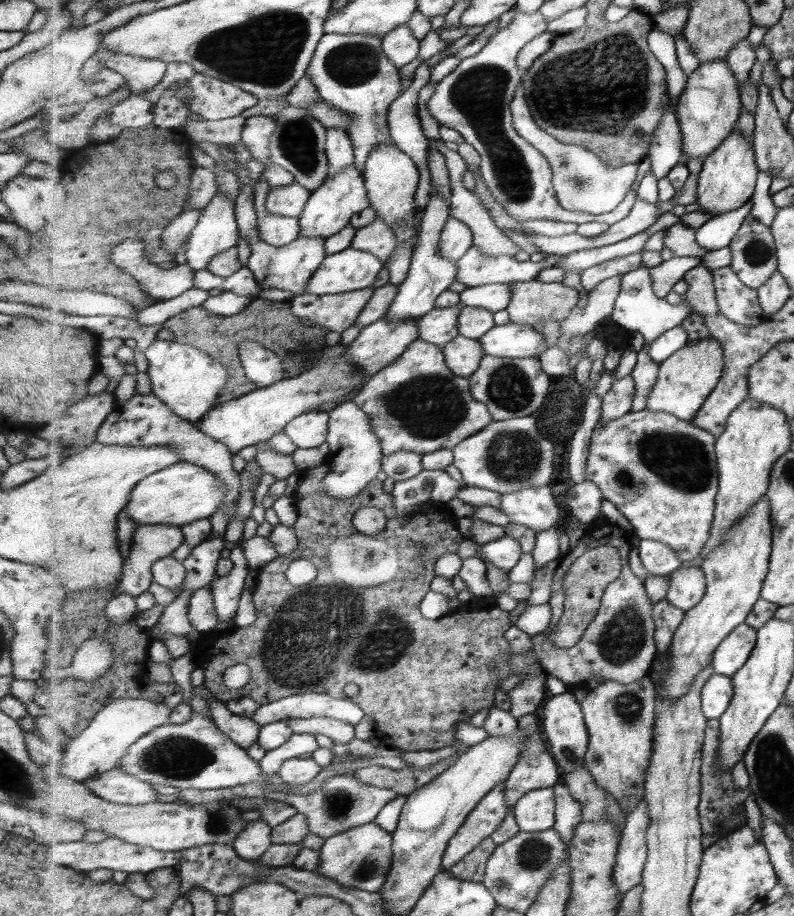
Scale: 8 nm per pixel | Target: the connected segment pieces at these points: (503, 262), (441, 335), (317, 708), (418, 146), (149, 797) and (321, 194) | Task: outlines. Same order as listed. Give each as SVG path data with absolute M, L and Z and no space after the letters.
M473 245L457 262L457 281L468 287L485 284L507 284L529 282L546 268L559 266L564 256L554 254L542 259L539 264L531 261L519 262L509 255L489 256Z
M463 303L454 307L436 306L418 319L419 336L427 342L443 348L460 335L458 318Z
M308 692L286 696L281 700L263 704L251 717L263 727L280 721L298 721L311 718L333 718L354 727L365 718L363 707L351 699L335 698L328 694Z
M426 60L415 70L409 87L395 99L387 110L387 119L394 144L399 146L417 162L421 170L421 162L425 162L425 152L429 152L429 140L423 134L419 119L419 91L429 83L431 70Z
M118 767L99 773L97 778L86 779L83 784L86 784L93 791L93 794L96 794L99 798L104 798L115 804L142 805L157 800L158 792L150 782L139 780Z
M356 164L336 172L321 187L312 191L306 207L303 209L299 222L301 238L323 238L325 240L339 234L345 227L350 226L351 218L371 206L366 187L364 173Z

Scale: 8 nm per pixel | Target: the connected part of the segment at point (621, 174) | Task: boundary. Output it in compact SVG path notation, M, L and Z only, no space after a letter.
M522 84L518 87L511 104L511 112L519 134L538 148L551 163L554 172L554 187L563 208L590 215L604 215L613 212L630 194L633 186L637 185L639 163L611 168L606 161L603 161L590 149L581 148L575 144L563 144L549 132L543 130L538 121L534 119Z

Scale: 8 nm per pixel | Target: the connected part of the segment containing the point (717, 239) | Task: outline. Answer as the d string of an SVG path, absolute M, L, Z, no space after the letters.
M751 200L734 211L712 216L695 231L698 246L708 252L730 247L753 207L754 202Z

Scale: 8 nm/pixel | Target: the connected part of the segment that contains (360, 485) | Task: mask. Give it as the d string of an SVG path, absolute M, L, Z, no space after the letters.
M345 401L337 405L331 412L328 440L330 452L328 463L331 472L327 479L323 481L327 496L335 500L347 500L353 498L369 484L378 479L383 472L383 448L379 437L375 434L375 429L371 424L371 419L358 404L353 401Z

